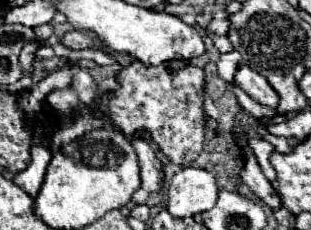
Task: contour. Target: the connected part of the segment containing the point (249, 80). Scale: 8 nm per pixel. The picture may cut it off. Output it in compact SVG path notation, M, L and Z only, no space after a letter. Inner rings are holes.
M241 66L235 74L235 84L239 84L255 102L277 110L279 94L271 88L271 84L259 72L251 70L249 66Z

